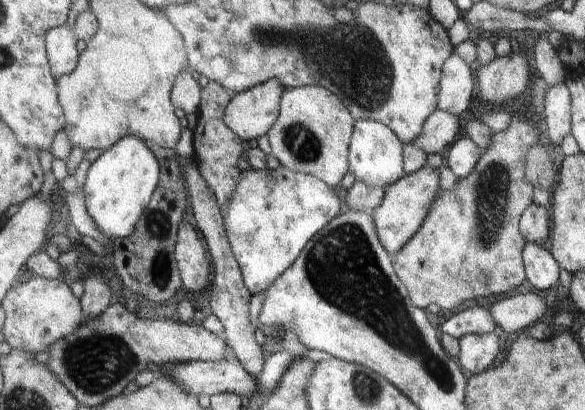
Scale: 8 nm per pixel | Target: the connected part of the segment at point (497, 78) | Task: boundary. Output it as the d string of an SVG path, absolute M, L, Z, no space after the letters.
M521 45L519 53L511 51L505 57L491 59L487 65L479 65L475 77L477 79L479 99L483 103L489 104L492 109L498 109L501 103L507 103L507 101L511 101L511 97L519 96L527 87L527 81L529 81L530 71L526 58Z

